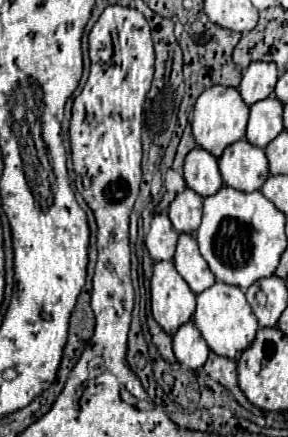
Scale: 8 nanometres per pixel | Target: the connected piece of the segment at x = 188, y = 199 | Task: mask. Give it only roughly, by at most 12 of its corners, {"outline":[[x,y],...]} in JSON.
{"outline":[[185,189],[167,213],[177,233],[195,235],[203,199]]}

